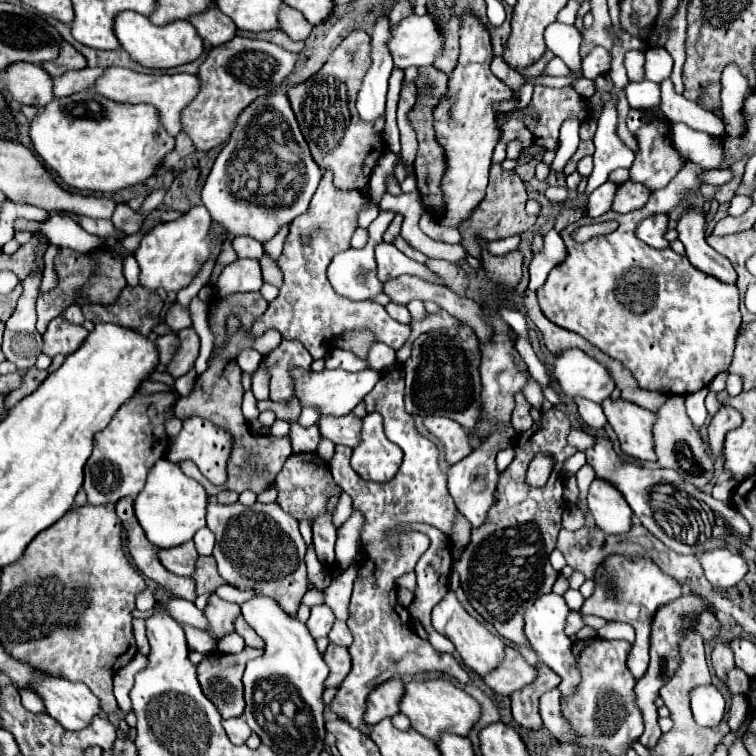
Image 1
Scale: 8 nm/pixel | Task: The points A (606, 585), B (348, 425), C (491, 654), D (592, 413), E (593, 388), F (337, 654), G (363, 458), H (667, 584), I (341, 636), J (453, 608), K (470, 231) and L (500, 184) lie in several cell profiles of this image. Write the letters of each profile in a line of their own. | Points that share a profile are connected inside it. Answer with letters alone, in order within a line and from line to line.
A H
B
C J
D
E
F
G
I
K L

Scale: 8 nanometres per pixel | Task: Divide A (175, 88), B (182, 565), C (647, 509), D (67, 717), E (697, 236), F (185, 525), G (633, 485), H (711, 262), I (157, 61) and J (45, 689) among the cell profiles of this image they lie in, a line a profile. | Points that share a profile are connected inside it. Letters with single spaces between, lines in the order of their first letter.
A
B
C G
D J
E H
F
I

